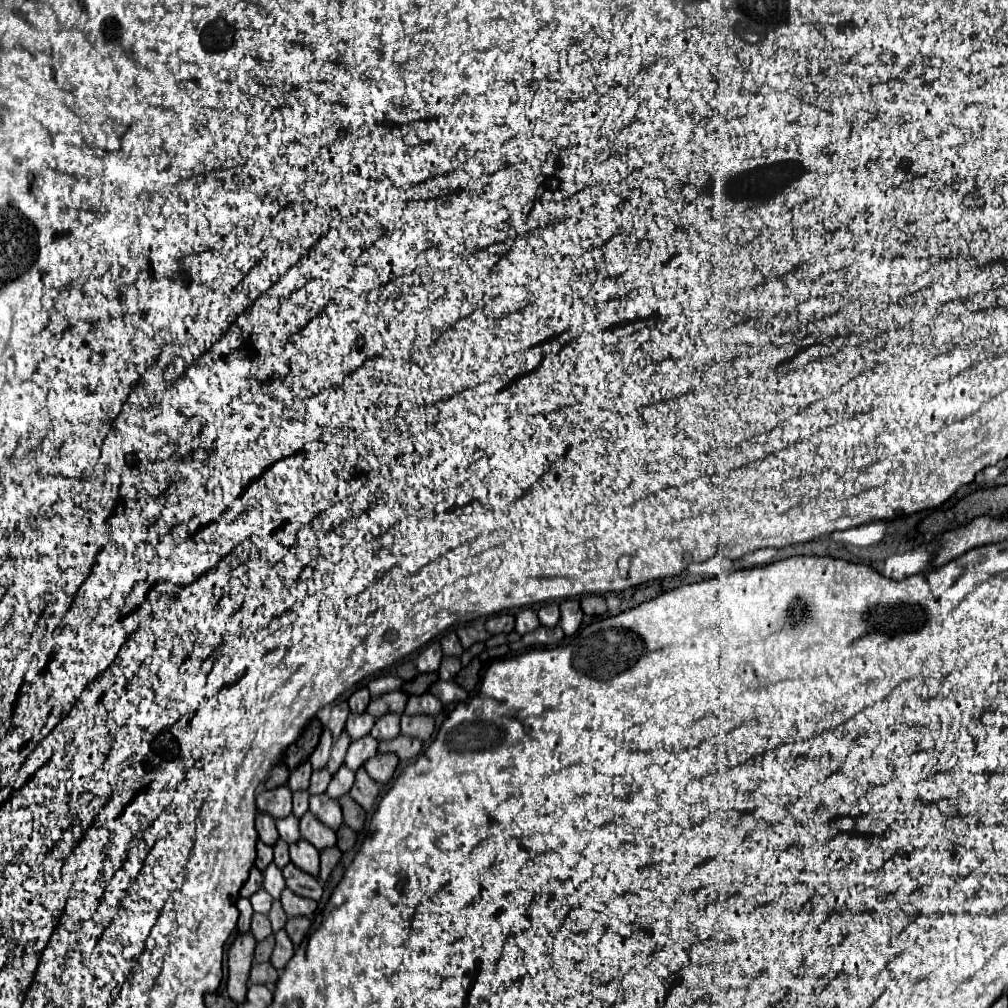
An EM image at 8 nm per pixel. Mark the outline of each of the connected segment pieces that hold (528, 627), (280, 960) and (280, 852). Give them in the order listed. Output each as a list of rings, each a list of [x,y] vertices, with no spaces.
[[[532,609],[518,611],[518,615],[516,615],[516,631],[520,635],[524,635],[528,631],[534,631],[538,625],[540,625],[540,621],[538,621],[538,617],[536,617],[536,613]]]
[[[282,929],[282,931],[278,931],[276,933],[276,947],[274,947],[274,953],[272,953],[272,965],[280,971],[280,969],[284,969],[286,967],[286,963],[290,961],[290,957],[294,955],[294,945],[292,945],[292,941],[288,939],[288,935],[286,935],[286,931]]]
[[[282,839],[274,845],[274,863],[276,863],[280,869],[284,869],[284,867],[290,863],[290,857],[288,857],[288,843],[282,841]]]

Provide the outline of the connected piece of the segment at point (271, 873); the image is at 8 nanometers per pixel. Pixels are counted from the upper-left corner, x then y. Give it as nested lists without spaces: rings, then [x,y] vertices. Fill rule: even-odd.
[[[272,863],[266,871],[264,871],[264,889],[274,897],[274,899],[280,899],[280,893],[284,889],[284,877],[282,877],[282,871]]]

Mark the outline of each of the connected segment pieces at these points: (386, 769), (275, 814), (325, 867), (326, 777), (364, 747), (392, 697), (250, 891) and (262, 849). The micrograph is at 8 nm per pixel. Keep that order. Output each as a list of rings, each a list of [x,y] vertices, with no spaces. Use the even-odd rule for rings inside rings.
[[[378,753],[374,759],[366,761],[366,765],[364,765],[366,773],[368,773],[376,783],[382,783],[382,785],[386,785],[386,783],[394,777],[396,767],[398,767],[398,757],[392,755],[392,753],[388,753],[388,755],[380,755],[380,753]]]
[[[278,787],[264,791],[256,797],[258,811],[270,815],[272,819],[282,819],[292,813],[292,791],[288,787]]]
[[[330,847],[320,853],[320,879],[322,881],[326,881],[330,877],[334,867],[338,865],[340,857],[342,857],[342,851],[338,847]]]
[[[328,769],[314,771],[314,773],[312,773],[312,779],[310,779],[308,793],[310,793],[310,795],[326,793],[326,787],[328,787],[328,783],[330,783],[330,773],[328,773]]]
[[[366,735],[358,741],[352,741],[346,755],[346,765],[350,765],[350,769],[356,773],[364,765],[364,761],[374,757],[376,753],[378,753],[378,743],[370,735]]]
[[[392,691],[392,693],[386,693],[374,701],[370,701],[368,705],[368,713],[378,719],[386,713],[396,713],[396,715],[402,715],[404,713],[404,705],[406,705],[406,695],[402,691]]]
[[[254,867],[252,871],[250,871],[250,877],[248,877],[248,881],[244,883],[244,887],[240,889],[240,897],[252,897],[258,889],[262,889],[262,873]]]
[[[262,841],[258,843],[258,857],[256,857],[256,867],[260,871],[264,871],[268,865],[272,863],[272,847],[264,845]]]

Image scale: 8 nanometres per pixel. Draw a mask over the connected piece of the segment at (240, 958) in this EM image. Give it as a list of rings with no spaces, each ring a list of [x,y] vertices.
[[[250,933],[236,937],[236,941],[228,949],[228,995],[232,1001],[242,1003],[246,1001],[246,991],[248,991],[248,975],[250,975],[250,965],[252,965],[252,955],[254,955],[256,941]]]

